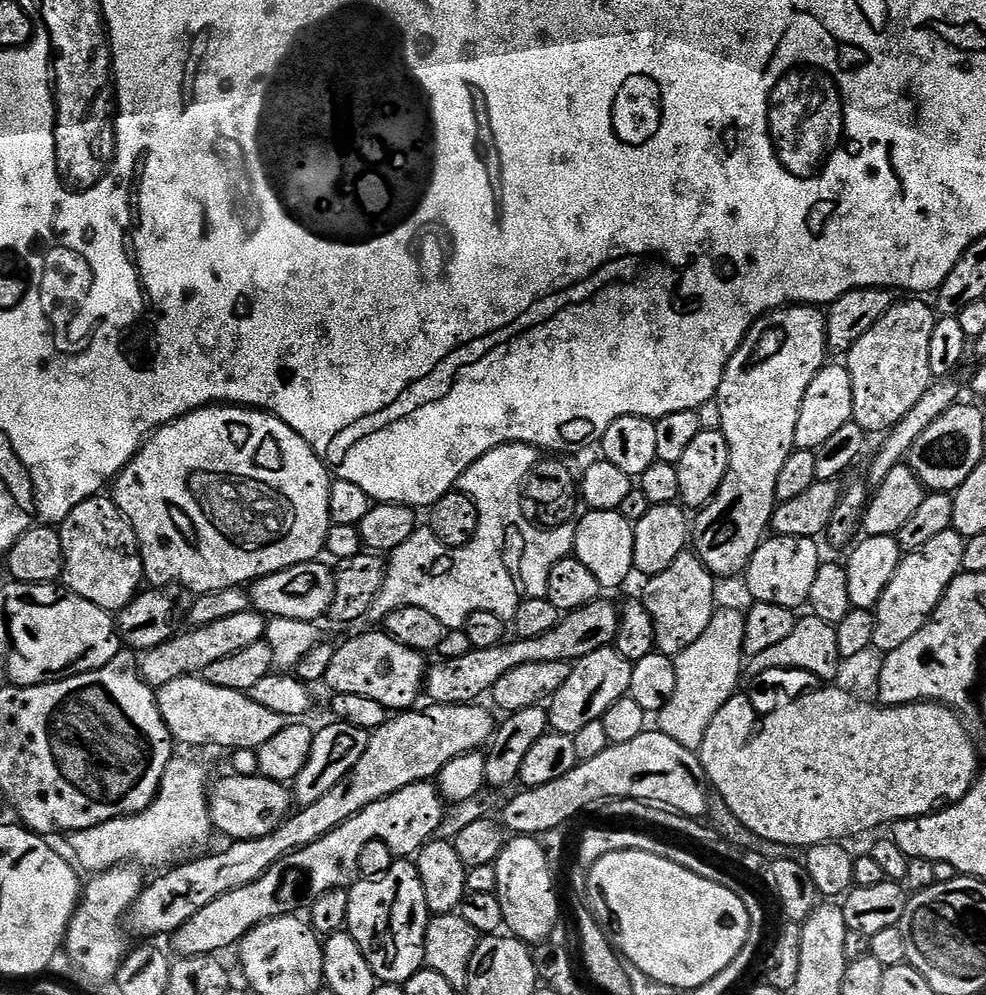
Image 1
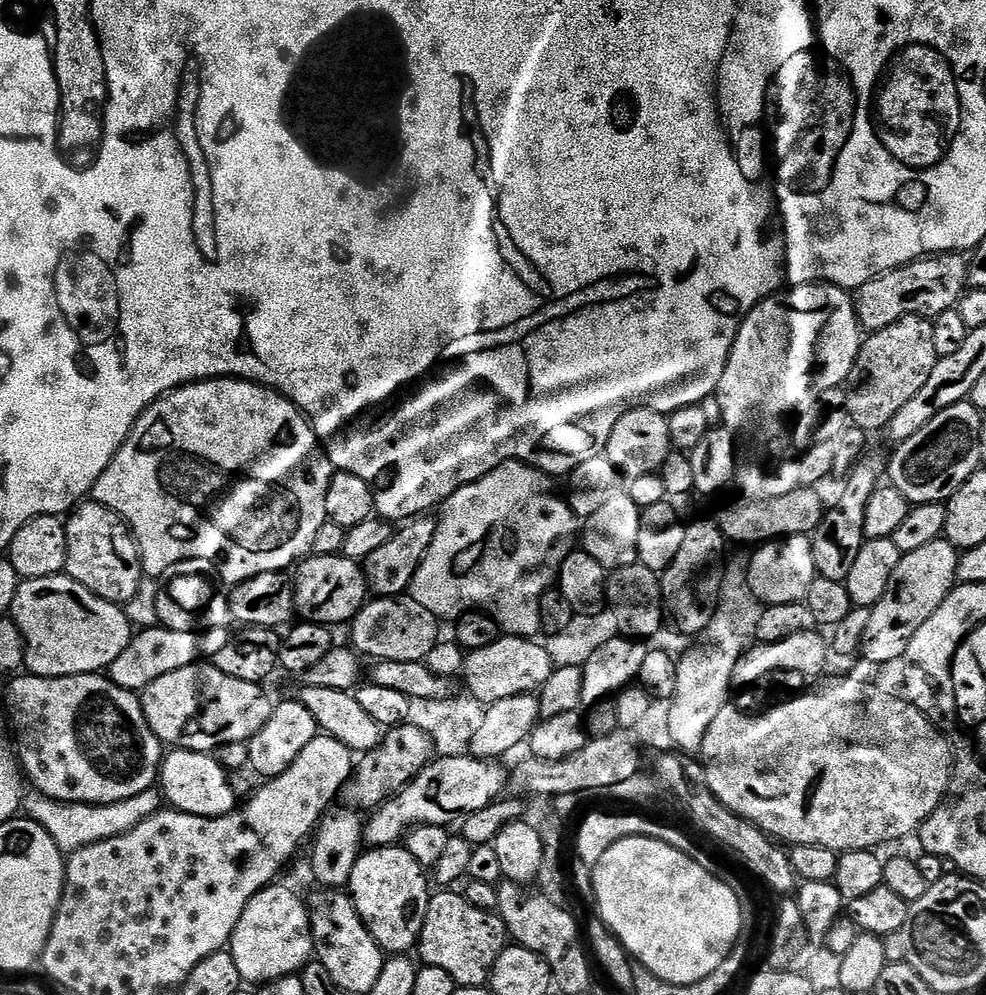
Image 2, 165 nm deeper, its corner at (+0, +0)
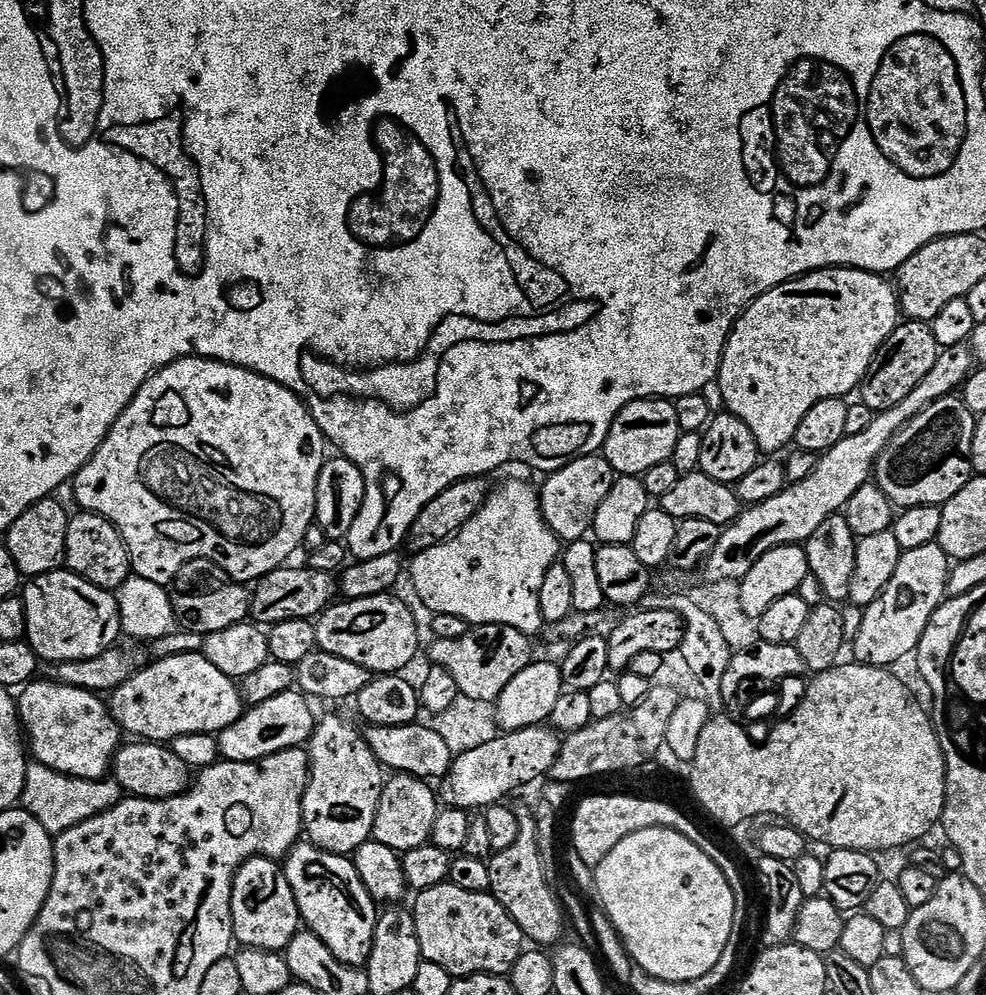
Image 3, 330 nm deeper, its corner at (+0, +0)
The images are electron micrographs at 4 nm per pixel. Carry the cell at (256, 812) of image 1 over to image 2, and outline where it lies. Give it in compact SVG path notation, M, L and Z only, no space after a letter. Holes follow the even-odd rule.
M185 748L169 751L161 759L158 769L158 791L177 812L195 816L225 816L238 806L236 792L228 785L230 773L223 768L215 755L206 752L191 752Z

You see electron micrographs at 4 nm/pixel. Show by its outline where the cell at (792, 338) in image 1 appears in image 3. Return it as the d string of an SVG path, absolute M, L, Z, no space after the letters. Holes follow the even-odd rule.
M820 268L816 272L809 272L806 276L799 276L797 280L787 280L776 288L771 288L766 294L757 296L744 313L736 319L732 332L728 335L728 344L724 348L724 357L720 360L719 381L722 388L722 397L725 399L725 409L733 416L742 418L750 430L754 430L754 438L763 455L774 456L795 441L799 424L810 413L812 407L817 406L823 399L847 397L847 392L855 393L864 382L864 376L870 370L878 350L894 334L894 330L902 323L900 310L900 294L891 279L885 278L878 272L863 272L857 268Z

